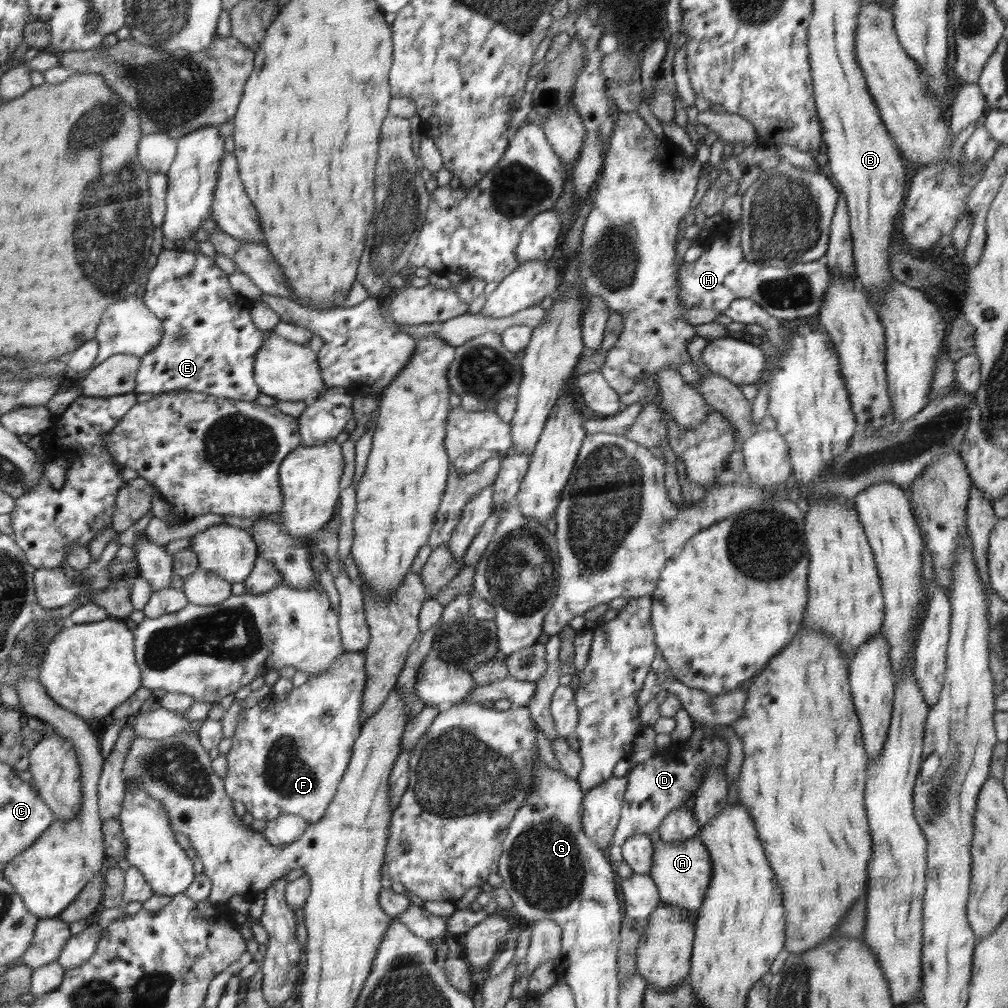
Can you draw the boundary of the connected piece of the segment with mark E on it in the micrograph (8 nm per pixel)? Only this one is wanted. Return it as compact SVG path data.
M178 246L175 250L162 250L156 258L153 271L141 297L149 309L164 322L165 334L159 346L141 357L140 370L137 372L136 393L158 393L176 391L202 392L224 399L254 401L261 388L256 384L257 352L265 343L269 330L258 330L252 322L250 310L260 301L242 296L230 284L230 272L206 256L206 252L186 252Z

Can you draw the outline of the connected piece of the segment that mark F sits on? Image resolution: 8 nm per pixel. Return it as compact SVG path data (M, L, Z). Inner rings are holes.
M348 652L345 655L338 656L338 660L328 668L326 671L322 671L315 677L310 677L304 684L298 687L294 687L283 700L275 697L270 692L269 695L264 697L261 702L258 702L251 708L243 709L238 715L238 724L236 724L236 730L234 730L234 736L230 738L232 740L232 746L226 755L228 773L226 773L225 787L226 792L233 797L234 800L242 802L246 807L246 812L252 814L256 820L271 821L278 818L283 814L295 814L305 818L309 823L318 823L328 812L329 804L333 800L333 796L337 794L337 788L341 784L342 768L344 772L348 770L348 766L352 760L353 747L356 744L358 736L361 734L362 727L362 705L365 700L365 684L366 684L366 670L365 666L365 652Z

